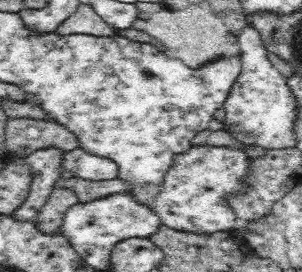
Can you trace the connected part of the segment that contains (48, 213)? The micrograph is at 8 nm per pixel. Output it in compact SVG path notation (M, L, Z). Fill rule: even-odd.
M56 188L53 189L46 204L38 212L34 222L43 232L60 233L64 213L74 204L79 202L79 198L72 189Z

